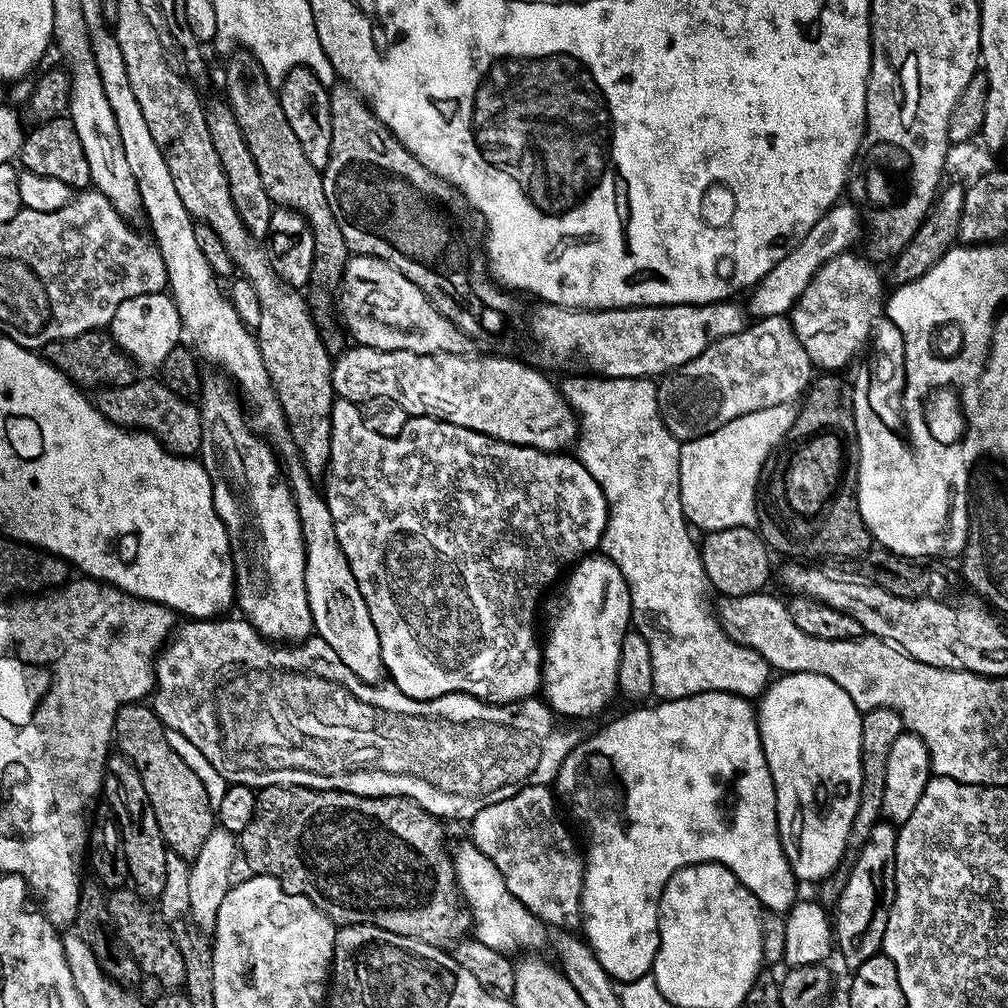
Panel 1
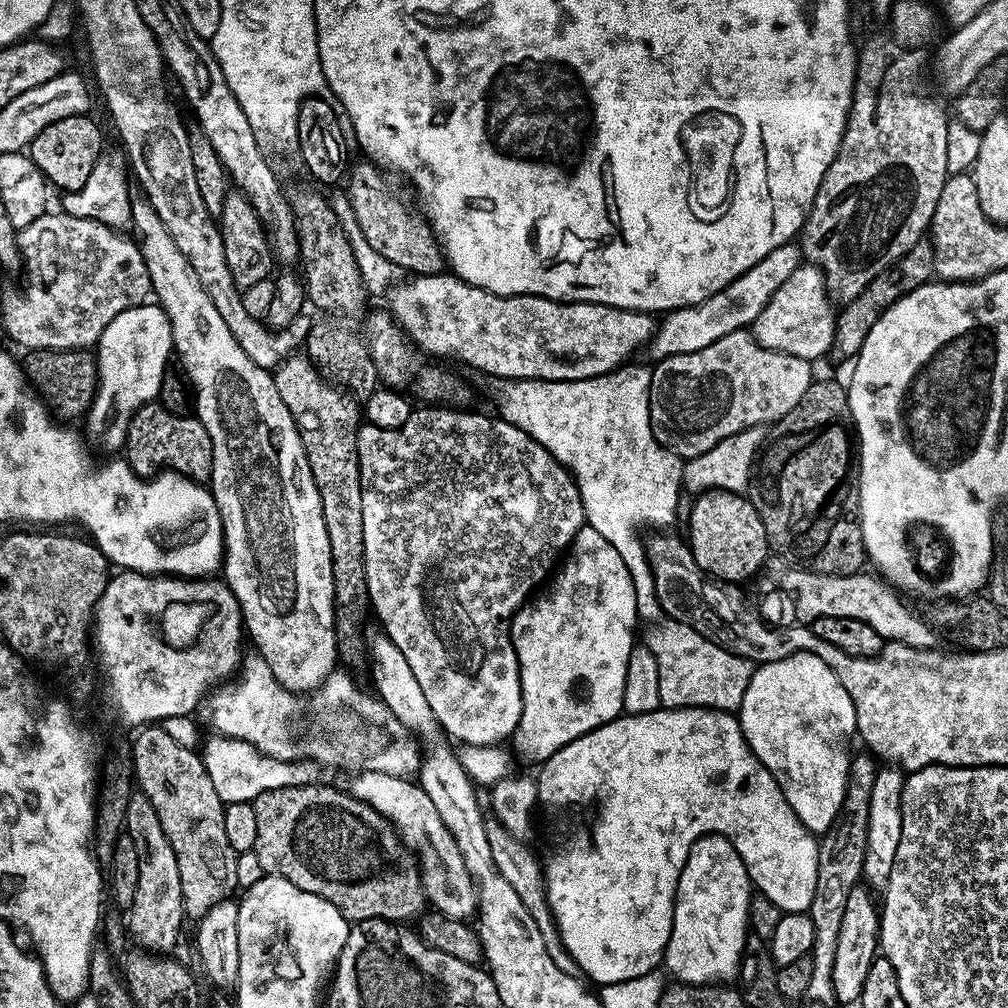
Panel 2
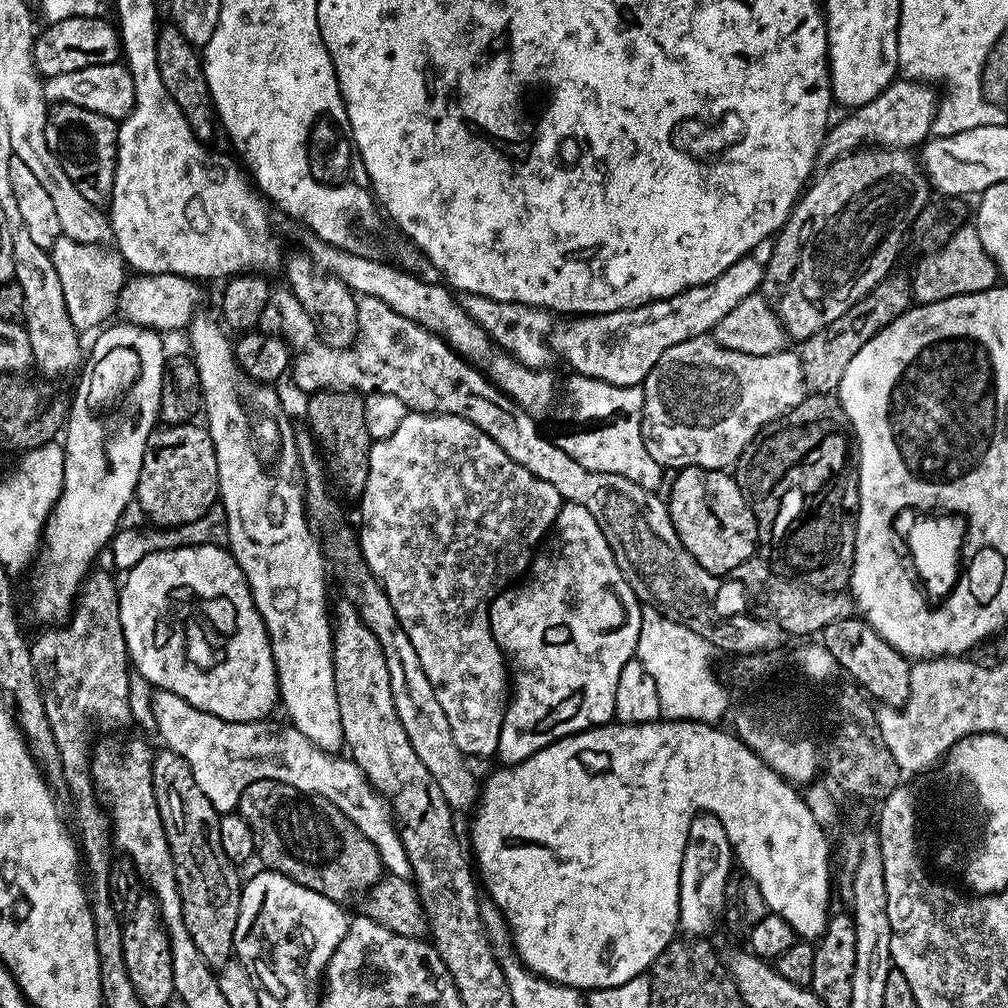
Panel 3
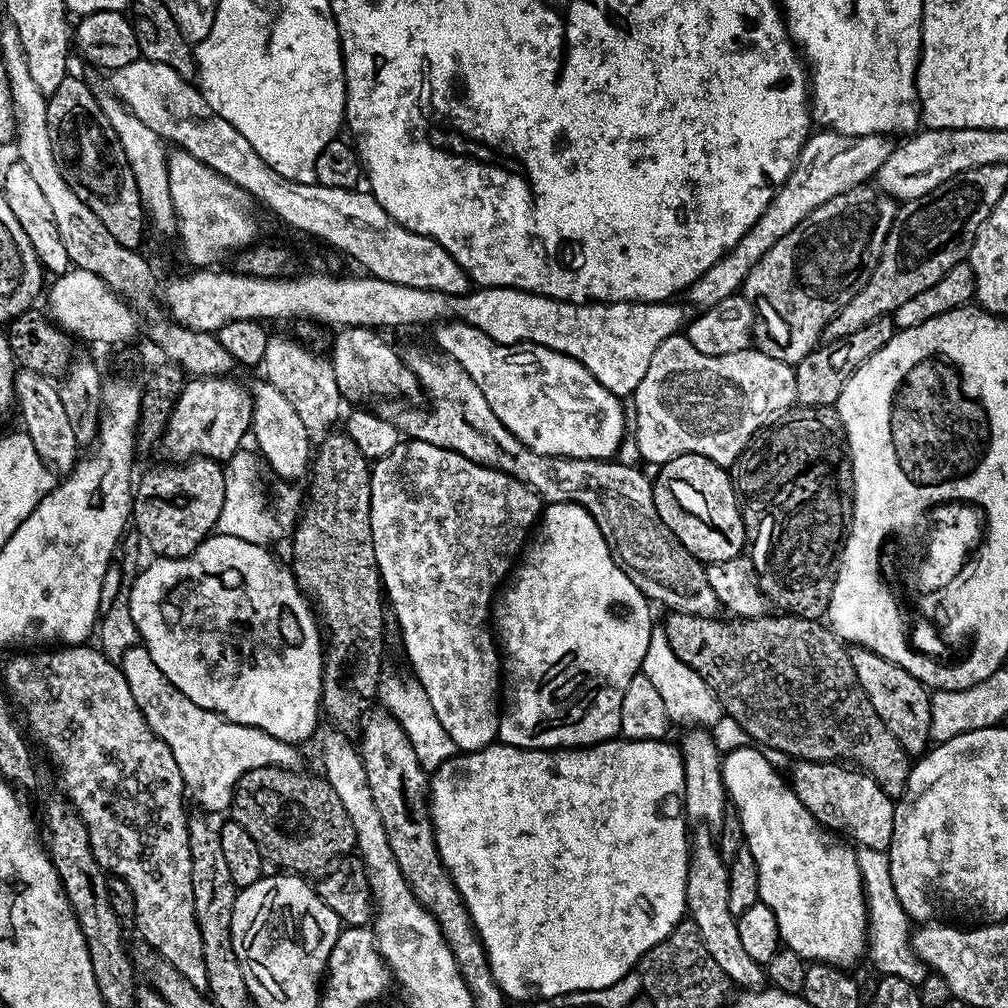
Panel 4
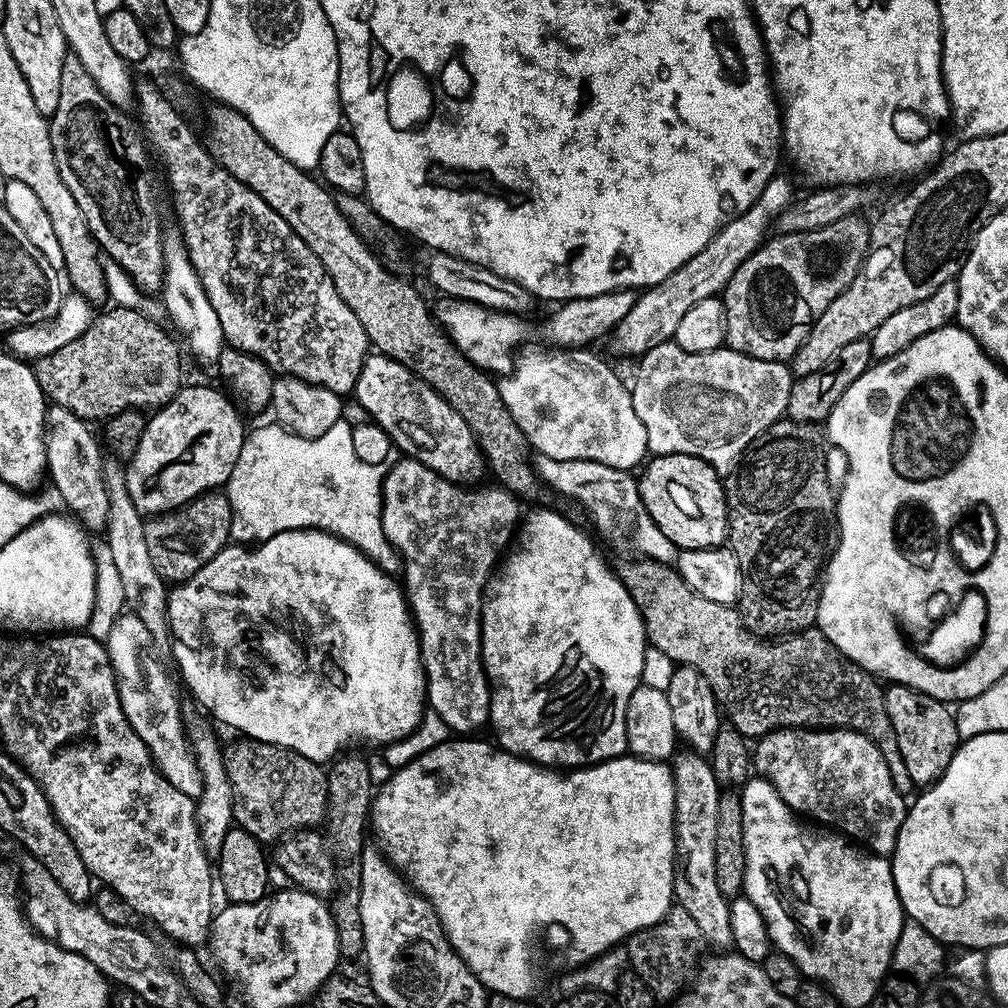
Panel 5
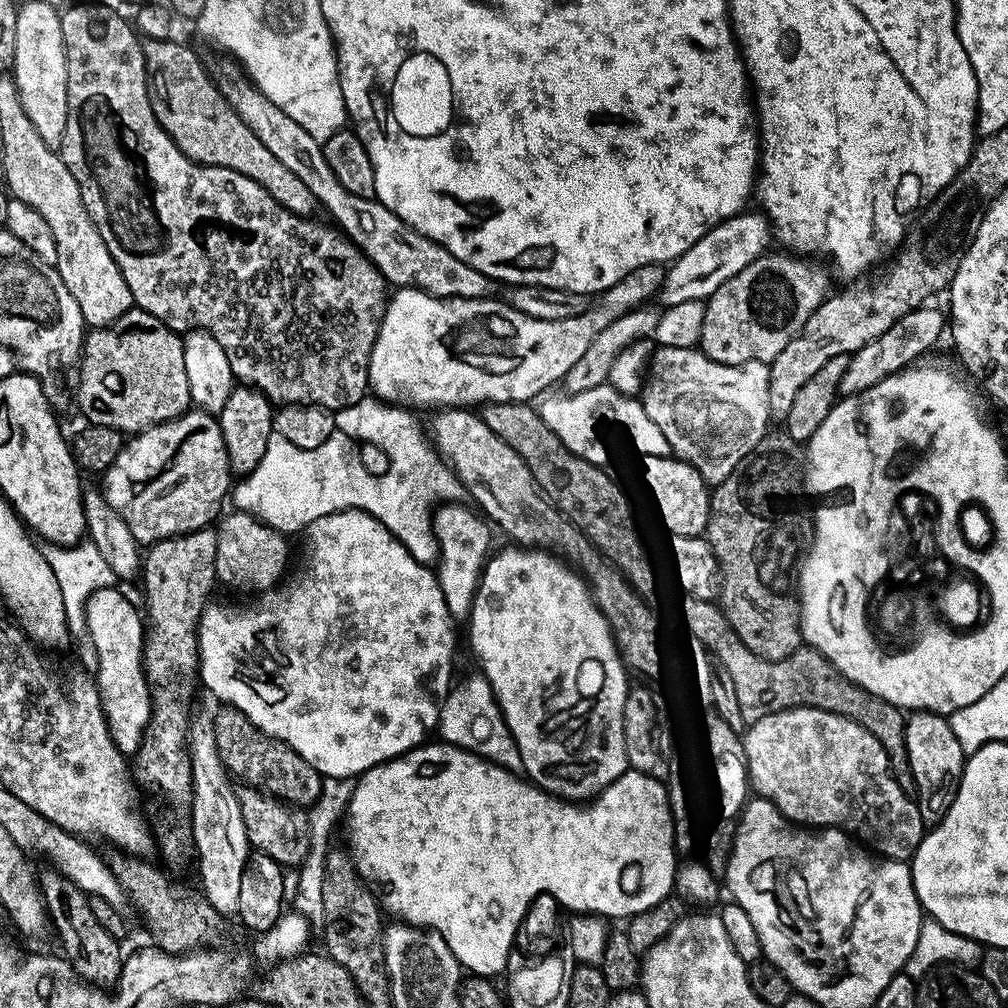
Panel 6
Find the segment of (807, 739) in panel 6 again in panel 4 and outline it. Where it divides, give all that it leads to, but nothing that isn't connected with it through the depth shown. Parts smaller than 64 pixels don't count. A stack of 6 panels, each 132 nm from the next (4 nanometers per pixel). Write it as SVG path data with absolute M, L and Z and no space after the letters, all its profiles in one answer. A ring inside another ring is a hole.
M797 759L790 783L794 794L825 829L855 842L860 848L887 852L894 838L893 797L887 796L867 772L844 762ZM841 832L841 833L840 833ZM849 836L849 837L848 837ZM852 839L852 840L851 840Z

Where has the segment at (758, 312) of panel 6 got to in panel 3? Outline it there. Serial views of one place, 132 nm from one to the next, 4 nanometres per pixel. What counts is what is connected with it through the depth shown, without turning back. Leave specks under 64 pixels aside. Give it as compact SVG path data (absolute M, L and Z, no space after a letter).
M865 146L839 156L805 187L788 221L775 237L772 257L766 260L763 291L769 297L780 295L778 314L789 337L796 342L809 340L820 328L842 318L854 302L874 290L893 271L904 235L913 231L916 219L929 207L930 185L924 169L911 151L903 148Z

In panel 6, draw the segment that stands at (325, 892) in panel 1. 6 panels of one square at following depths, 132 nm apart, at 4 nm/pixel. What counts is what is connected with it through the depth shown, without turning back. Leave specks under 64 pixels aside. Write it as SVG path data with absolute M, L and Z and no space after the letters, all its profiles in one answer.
M220 706L217 709L212 718L214 742L218 742L218 754L224 767L241 785L258 788L289 806L315 803L322 790L322 777L314 770L314 766L310 766L310 762L306 762L306 758L302 758L302 754L298 754L298 750L254 726L254 722L250 722L244 712L231 706Z

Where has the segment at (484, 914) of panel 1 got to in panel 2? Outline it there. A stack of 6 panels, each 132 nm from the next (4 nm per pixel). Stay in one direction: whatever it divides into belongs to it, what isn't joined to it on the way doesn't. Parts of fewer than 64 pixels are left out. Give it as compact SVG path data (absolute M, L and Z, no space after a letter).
M357 772L346 785L348 795L366 802L385 820L389 820L405 846L411 850L425 877L424 894L427 903L435 911L455 920L468 920L477 911L476 883L472 881L470 870L466 870L466 862L462 862L462 850L458 850L458 842L450 834L446 822L442 822L438 810L434 810L434 802L430 802L430 794L421 788L419 783L403 776L382 774L381 772Z

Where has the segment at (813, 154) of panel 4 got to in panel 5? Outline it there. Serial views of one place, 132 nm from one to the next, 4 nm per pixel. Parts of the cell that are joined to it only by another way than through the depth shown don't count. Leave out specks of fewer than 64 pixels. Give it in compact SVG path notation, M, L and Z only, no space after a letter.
M783 174L773 176L771 182L758 194L758 198L740 216L735 216L731 222L720 229L710 242L690 262L678 266L670 278L658 282L650 289L641 291L636 297L634 306L630 306L630 314L618 322L614 336L620 339L620 348L628 356L639 358L645 352L654 350L654 346L666 344L672 340L674 330L678 330L678 322L682 322L686 310L702 302L702 298L720 296L724 287L734 278L734 270L759 250L769 235L770 229L775 225L776 219L793 203L792 184Z

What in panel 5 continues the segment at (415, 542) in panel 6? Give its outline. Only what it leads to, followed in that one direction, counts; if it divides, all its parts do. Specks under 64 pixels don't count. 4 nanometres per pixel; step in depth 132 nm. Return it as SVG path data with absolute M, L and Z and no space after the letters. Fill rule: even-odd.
M349 404L343 407L343 418L318 438L296 436L275 422L245 435L242 454L226 485L232 504L233 541L252 546L286 530L316 528L354 545L384 572L391 573L392 564L401 563L400 553L393 550L382 526L386 468L358 458L352 430L367 416L360 404ZM387 552L389 561L384 557Z

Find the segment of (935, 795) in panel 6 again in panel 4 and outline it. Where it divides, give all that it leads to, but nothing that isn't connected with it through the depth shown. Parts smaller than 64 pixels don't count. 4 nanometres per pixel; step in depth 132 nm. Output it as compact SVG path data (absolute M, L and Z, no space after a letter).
M853 647L850 651L850 662L854 666L858 682L864 687L866 698L870 698L870 706L874 706L874 710L878 710L878 718L886 722L886 730L890 730L890 734L898 738L909 757L919 757L930 744L932 698L929 689L921 680L902 670L902 666L874 654L869 648Z

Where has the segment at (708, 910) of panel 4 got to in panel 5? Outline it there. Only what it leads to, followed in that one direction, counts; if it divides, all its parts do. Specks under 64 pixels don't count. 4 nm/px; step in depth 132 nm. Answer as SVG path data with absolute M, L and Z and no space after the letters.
M691 750L677 751L670 761L672 777L674 778L674 794L676 795L676 877L672 880L672 894L675 903L685 908L698 922L698 930L702 930L705 941L712 944L713 949L728 950L732 948L730 934L730 900L719 892L717 884L716 843L722 839L720 832L720 794L722 787L715 780L711 763L701 753Z

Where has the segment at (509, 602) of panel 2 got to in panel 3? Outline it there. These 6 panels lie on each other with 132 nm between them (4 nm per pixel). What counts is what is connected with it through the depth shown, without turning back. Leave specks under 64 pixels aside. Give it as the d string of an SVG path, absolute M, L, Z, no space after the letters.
M409 411L406 418L402 418L402 423L398 426L398 430L394 430L394 434L390 434L390 438L382 438L375 441L372 449L368 451L368 473L366 474L366 486L358 497L360 503L360 536L358 532L358 543L364 560L370 566L370 570L376 575L377 582L384 588L386 598L390 598L390 606L394 606L394 614L398 618L398 622L402 626L402 630L406 630L406 638L410 638L410 642L414 645L414 654L418 654L418 662L422 662L422 670L426 670L426 678L430 678L430 682L434 686L434 694L438 698L439 704L442 705L442 711L446 713L446 722L450 722L450 730L454 734L454 742L460 747L465 757L472 756L489 756L495 757L496 747L498 746L498 734L502 734L502 718L504 717L504 709L510 699L510 672L506 667L506 657L500 651L498 642L493 638L490 630L490 618L488 617L488 607L492 605L492 600L498 593L509 587L510 582L516 582L521 579L522 573L531 565L534 557L537 555L540 543L545 543L546 537L551 533L553 524L556 523L558 514L560 513L561 499L558 490L554 490L554 486L550 486L550 482L542 482L542 478L538 478L534 474L530 474L530 470L526 470L526 466L518 466L518 462L514 462L514 458L510 458L510 454L506 454L506 450L502 450L498 446L498 442L494 442L494 438L490 438L482 430L478 430L478 426L472 425L464 418L444 415L428 415L422 412Z

